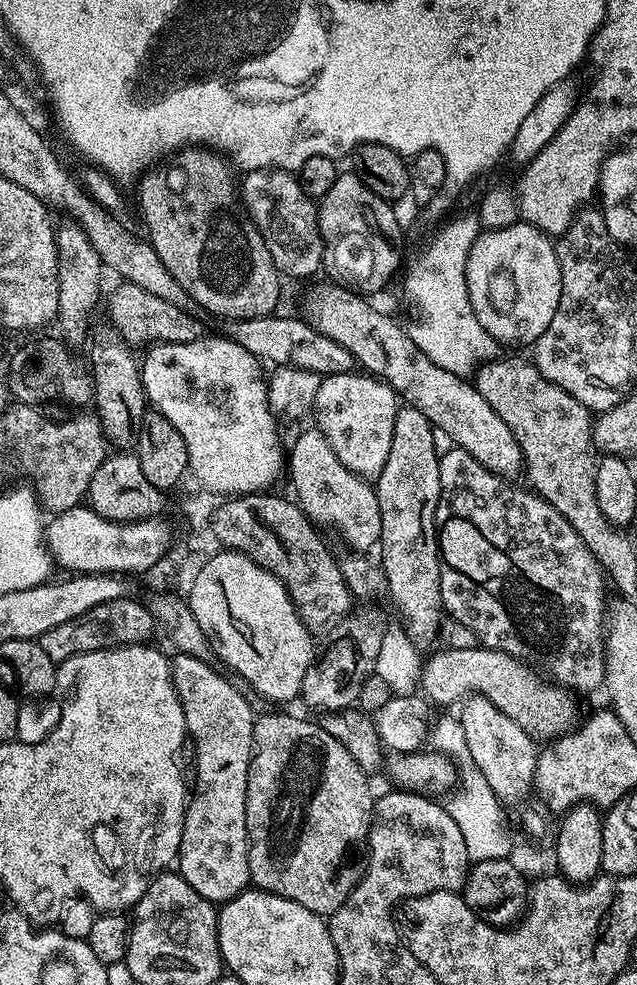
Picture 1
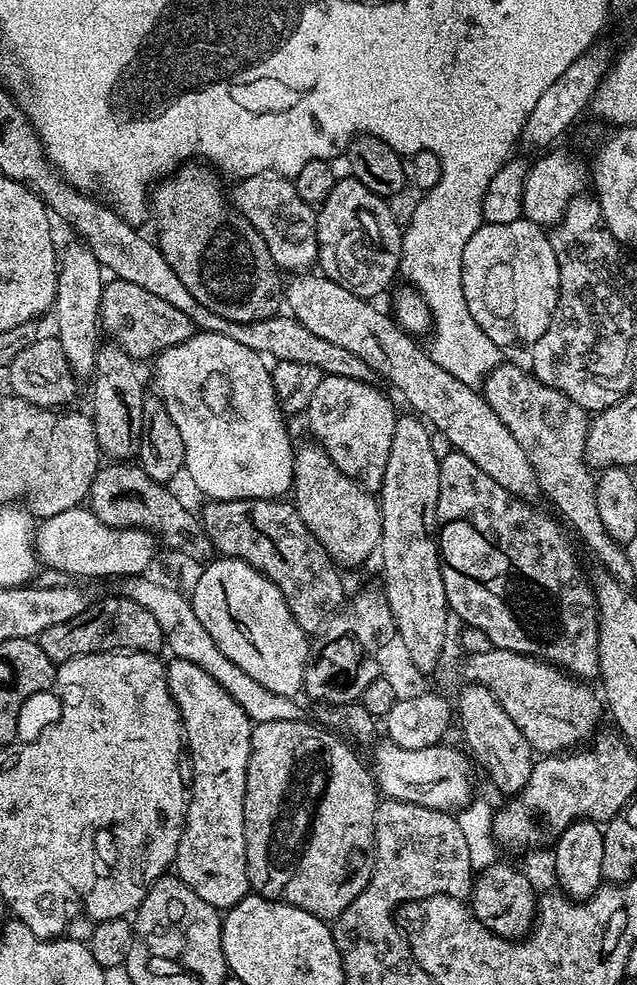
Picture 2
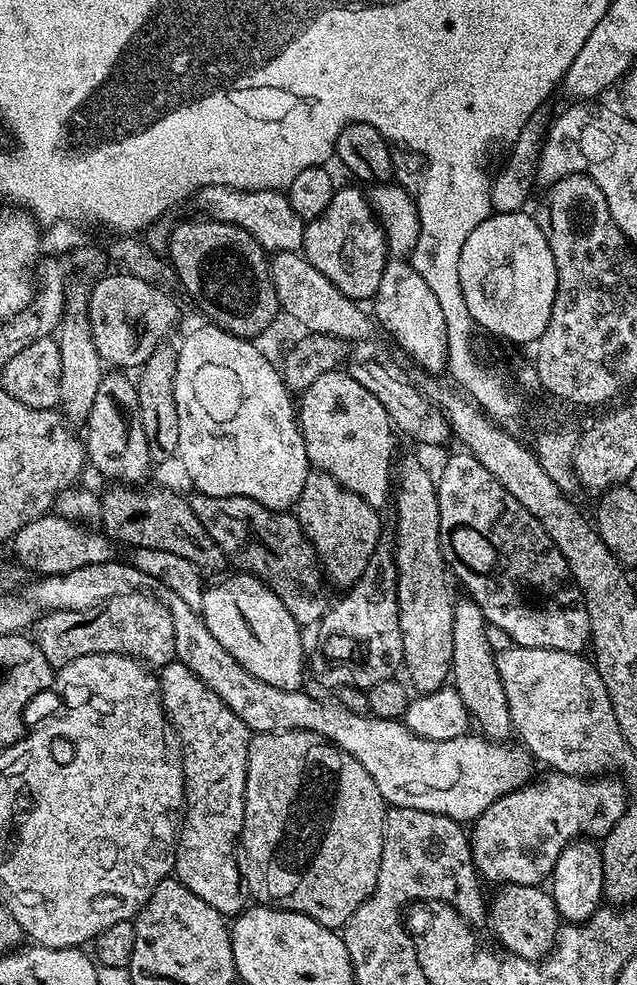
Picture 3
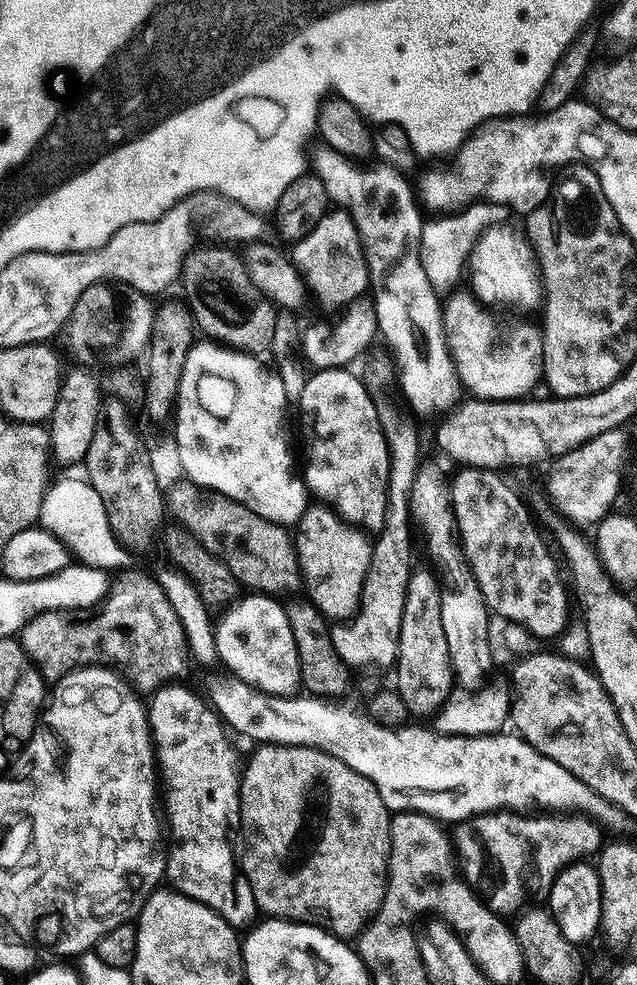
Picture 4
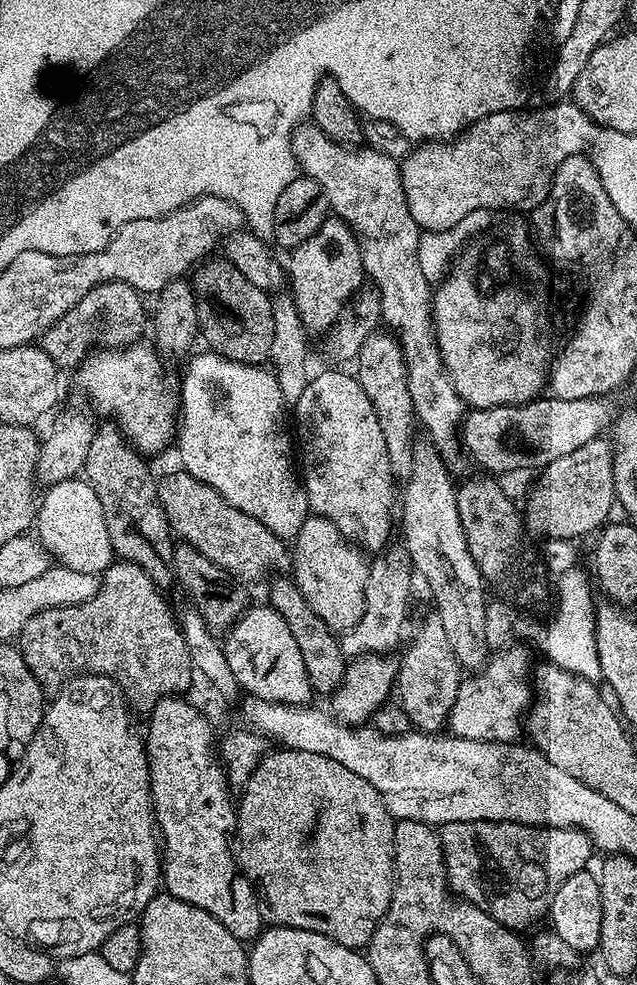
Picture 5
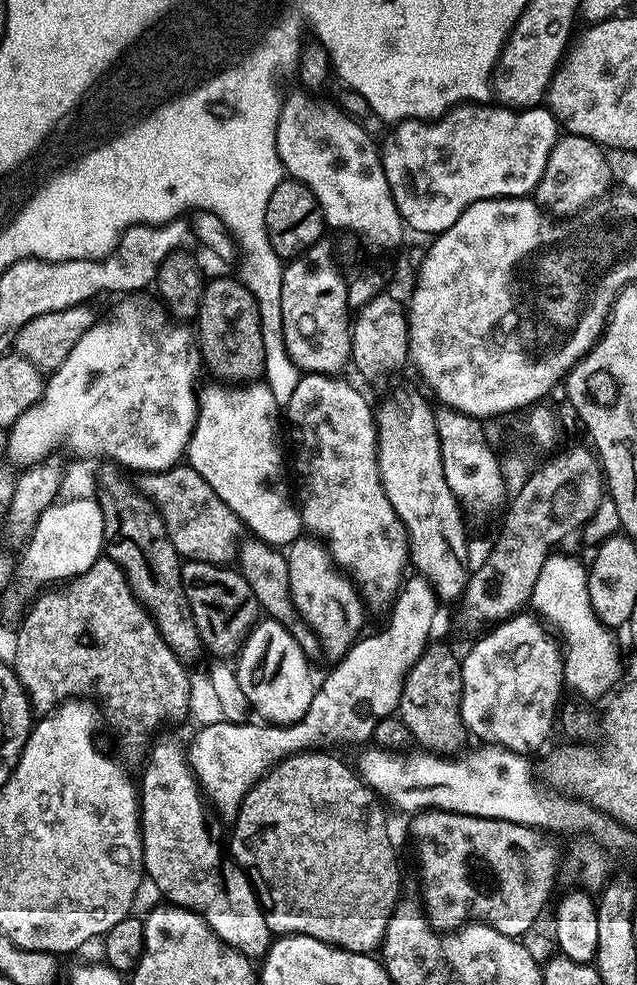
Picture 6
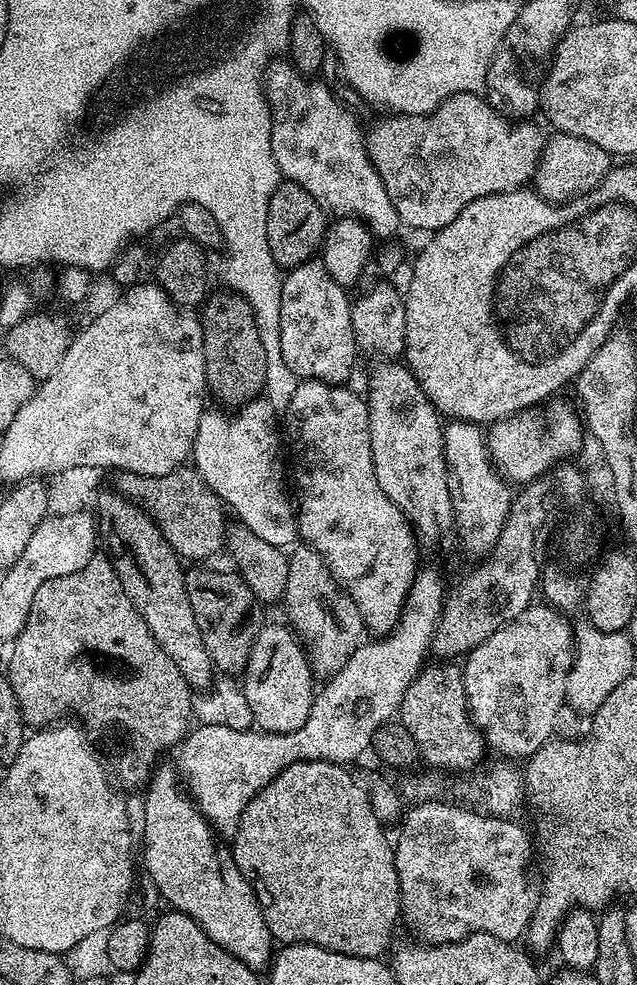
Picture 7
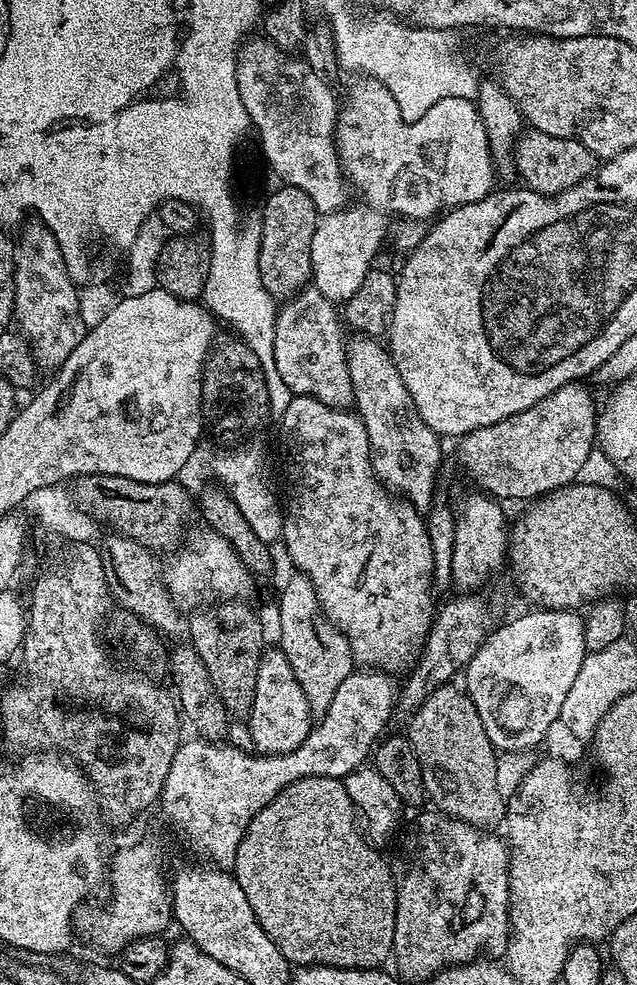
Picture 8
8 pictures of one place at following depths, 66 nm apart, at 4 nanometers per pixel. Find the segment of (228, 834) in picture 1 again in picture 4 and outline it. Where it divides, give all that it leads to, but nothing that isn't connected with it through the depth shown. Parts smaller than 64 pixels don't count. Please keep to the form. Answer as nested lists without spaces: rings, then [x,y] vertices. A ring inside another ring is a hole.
[[[184,682],[163,684],[151,693],[146,704],[162,777],[162,804],[168,807],[166,824],[172,827],[173,844],[171,840],[166,852],[166,880],[175,891],[202,902],[202,906],[210,906],[240,930],[258,916],[254,894],[238,875],[238,856],[234,844],[232,848],[228,841],[228,819],[240,815],[242,772],[238,764],[236,768],[233,737],[216,709],[197,689],[196,693],[180,683]]]

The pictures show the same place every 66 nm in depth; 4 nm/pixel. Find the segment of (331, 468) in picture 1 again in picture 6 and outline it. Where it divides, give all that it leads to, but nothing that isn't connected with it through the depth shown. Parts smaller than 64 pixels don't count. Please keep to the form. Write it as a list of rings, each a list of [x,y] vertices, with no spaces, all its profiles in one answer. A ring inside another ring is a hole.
[[[301,534],[286,548],[290,594],[299,619],[310,625],[320,639],[323,655],[335,662],[361,639],[364,628],[364,604],[351,576],[332,559],[328,546],[311,534]]]

